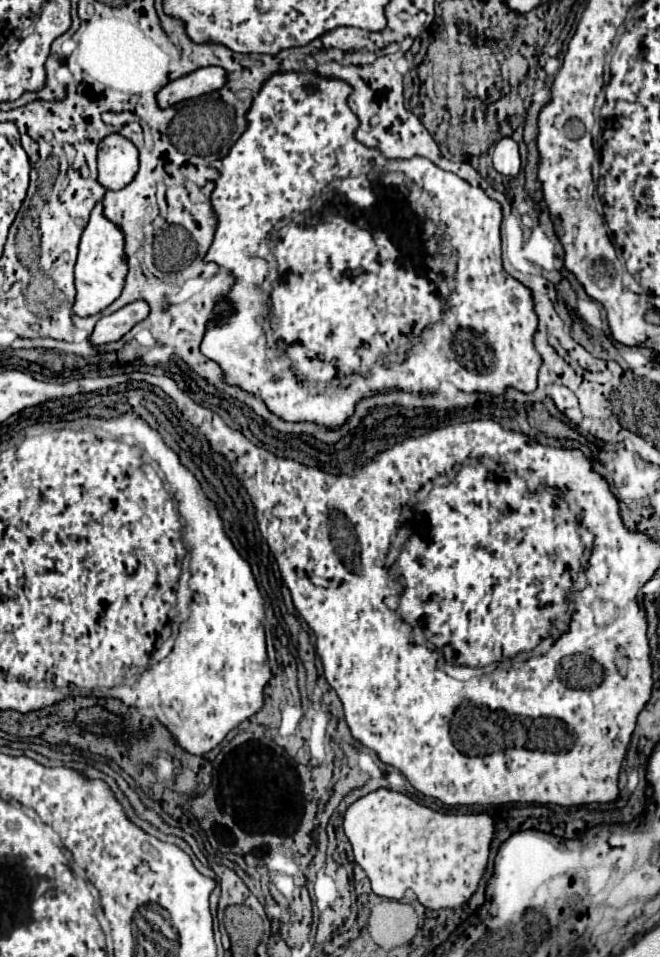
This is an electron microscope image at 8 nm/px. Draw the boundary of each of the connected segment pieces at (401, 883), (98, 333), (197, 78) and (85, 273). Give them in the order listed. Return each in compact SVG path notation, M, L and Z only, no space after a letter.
M378 788L350 804L344 812L342 828L376 896L402 900L410 888L428 910L456 910L470 902L486 874L494 838L494 818L487 813L460 816L430 810L386 788Z
M138 300L132 302L124 308L120 308L118 312L110 314L110 316L102 316L98 320L98 324L94 326L94 332L90 336L90 344L92 346L102 346L102 344L110 344L120 340L134 324L138 324L140 320L144 320L148 316L148 304Z
M208 66L208 68L200 68L192 74L186 74L178 80L168 82L158 94L156 94L156 102L158 108L170 108L182 100L190 100L208 92L214 92L218 88L222 88L226 82L226 72L218 66Z
M96 204L92 210L90 222L82 232L80 248L78 248L78 260L74 268L74 282L76 282L76 300L74 300L74 314L80 318L94 316L108 308L122 292L124 276L128 272L126 258L124 258L124 234L120 228L112 222L108 222L102 216L102 204Z

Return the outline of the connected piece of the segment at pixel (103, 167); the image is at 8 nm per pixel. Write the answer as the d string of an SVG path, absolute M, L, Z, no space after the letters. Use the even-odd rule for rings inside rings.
M110 134L98 146L98 182L106 190L124 188L138 172L138 150L120 134Z

